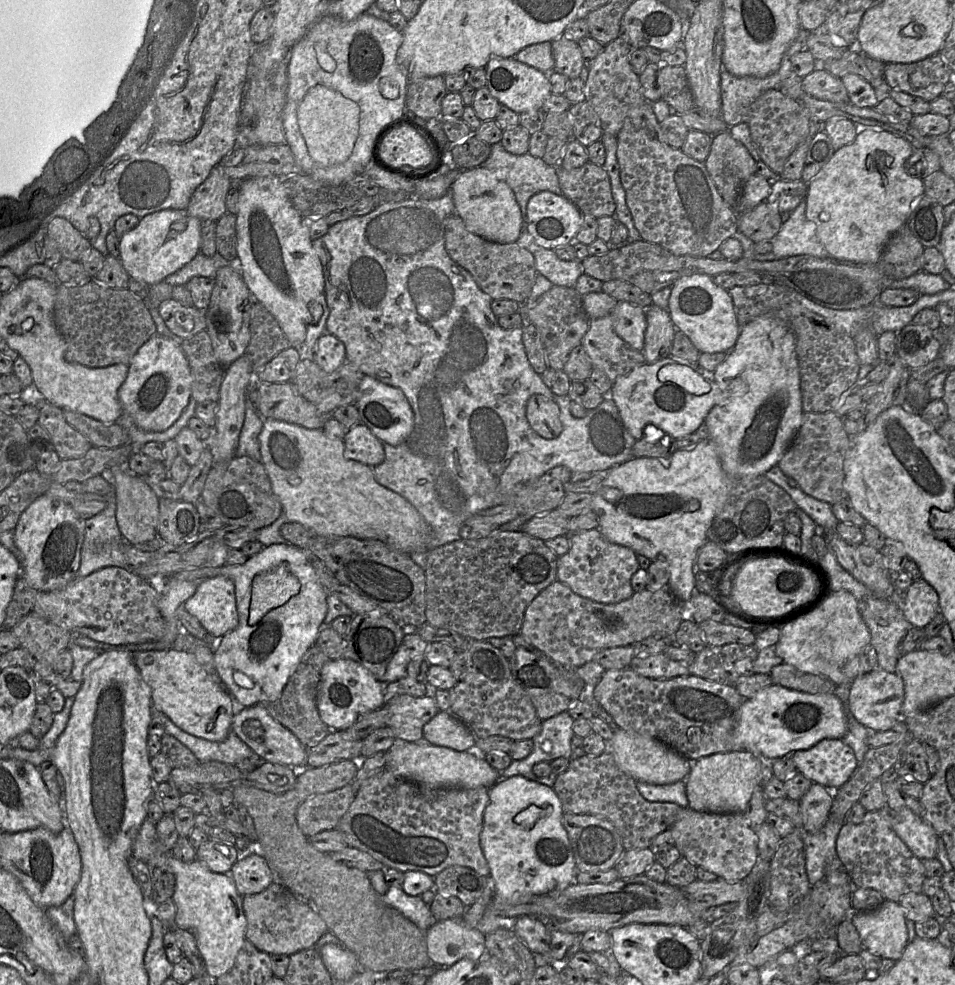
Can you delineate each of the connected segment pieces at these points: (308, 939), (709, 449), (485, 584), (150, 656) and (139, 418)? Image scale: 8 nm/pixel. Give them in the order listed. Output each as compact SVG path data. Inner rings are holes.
M272 882L260 893L243 896L242 904L247 919L246 939L270 955L291 956L303 949L313 948L328 932L325 921L316 909L281 882Z
M710 439L700 441L693 448L677 449L668 457L632 457L628 461L616 465L607 471L607 476L601 483L600 488L593 493L592 500L592 511L594 511L599 519L598 529L601 534L611 543L622 545L632 549L638 555L643 555L653 560L663 560L667 565L669 572L668 588L674 597L679 601L689 601L693 594L696 592L695 589L695 572L696 572L696 558L699 549L708 540L707 531L710 528L714 518L722 510L729 496L734 490L734 485L737 481L729 477L722 468L721 460L718 452Z
M494 529L481 539L460 539L429 549L425 561L426 622L454 631L474 640L488 640L520 634L525 611L535 597L557 581L558 556L545 541L528 535L522 530Z
M177 649L133 651L133 660L142 679L149 684L152 706L162 712L178 728L209 741L222 741L231 732L232 698L219 676L208 673L194 654Z
M156 332L132 357L118 398L135 424L147 431L168 429L189 403L193 377L181 343Z

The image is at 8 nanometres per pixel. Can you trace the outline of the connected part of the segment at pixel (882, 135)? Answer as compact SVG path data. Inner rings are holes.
M868 127L855 140L836 150L818 174L807 183L806 217L816 224L819 241L837 261L877 264L891 236L904 226L915 202L924 195L923 180L905 170L905 161L915 151L905 139Z

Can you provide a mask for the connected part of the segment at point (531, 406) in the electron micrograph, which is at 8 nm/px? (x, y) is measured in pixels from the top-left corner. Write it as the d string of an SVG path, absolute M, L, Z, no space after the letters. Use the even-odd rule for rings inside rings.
M532 395L527 402L526 417L530 427L545 439L556 438L562 432L560 409L551 398Z

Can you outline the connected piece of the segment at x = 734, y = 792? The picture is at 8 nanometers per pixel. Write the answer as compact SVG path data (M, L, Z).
M732 751L716 753L691 762L691 770L684 781L690 809L708 813L743 812L749 802L755 787L760 781L761 761L748 751Z

